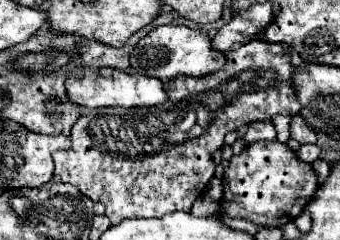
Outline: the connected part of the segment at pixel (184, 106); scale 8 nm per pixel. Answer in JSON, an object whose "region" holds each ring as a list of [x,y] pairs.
{"region":[[[253,38],[251,42],[243,44],[241,48],[227,52],[227,62],[219,72],[207,74],[207,78],[183,78],[183,76],[173,78],[167,84],[169,100],[165,104],[161,104],[161,106],[149,106],[149,108],[97,108],[97,110],[89,110],[87,114],[83,114],[75,122],[75,126],[71,128],[71,136],[69,136],[71,142],[73,142],[71,148],[53,154],[55,176],[61,178],[61,182],[75,184],[93,202],[103,202],[105,204],[105,216],[111,220],[111,224],[119,224],[119,222],[123,222],[127,218],[161,218],[161,216],[165,216],[169,212],[177,212],[177,210],[189,212],[189,208],[195,202],[195,198],[199,198],[205,192],[209,180],[215,174],[215,162],[211,158],[223,146],[225,134],[229,130],[237,130],[239,126],[251,124],[255,120],[269,120],[273,114],[295,116],[299,112],[301,106],[299,106],[299,100],[297,100],[297,94],[295,94],[291,78],[293,78],[293,64],[291,64],[291,52],[287,50],[287,46],[285,44],[271,44],[271,42],[263,40],[263,38]]]}

